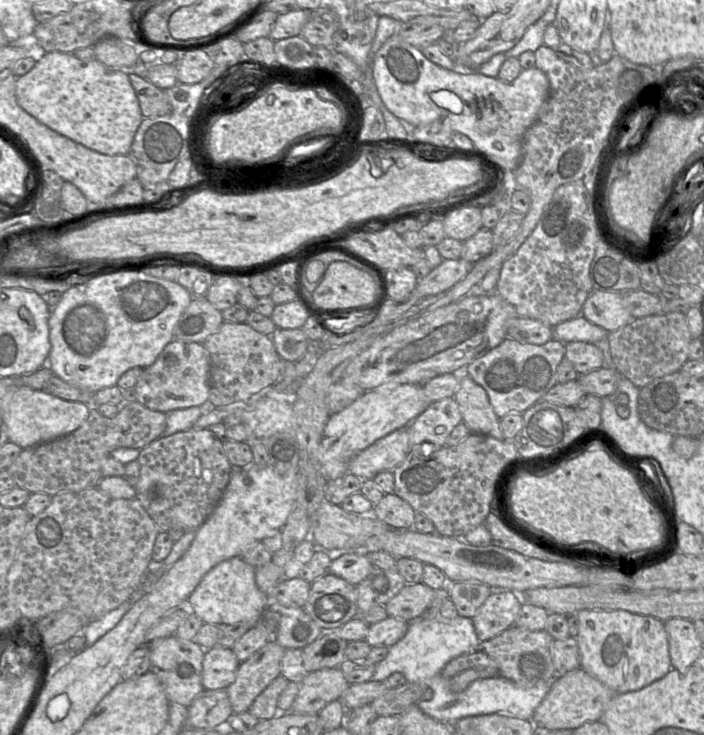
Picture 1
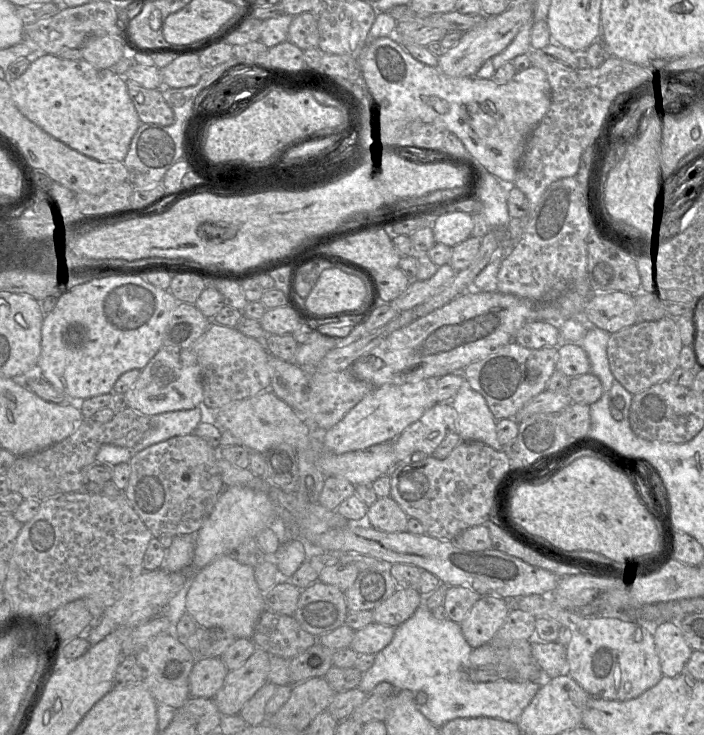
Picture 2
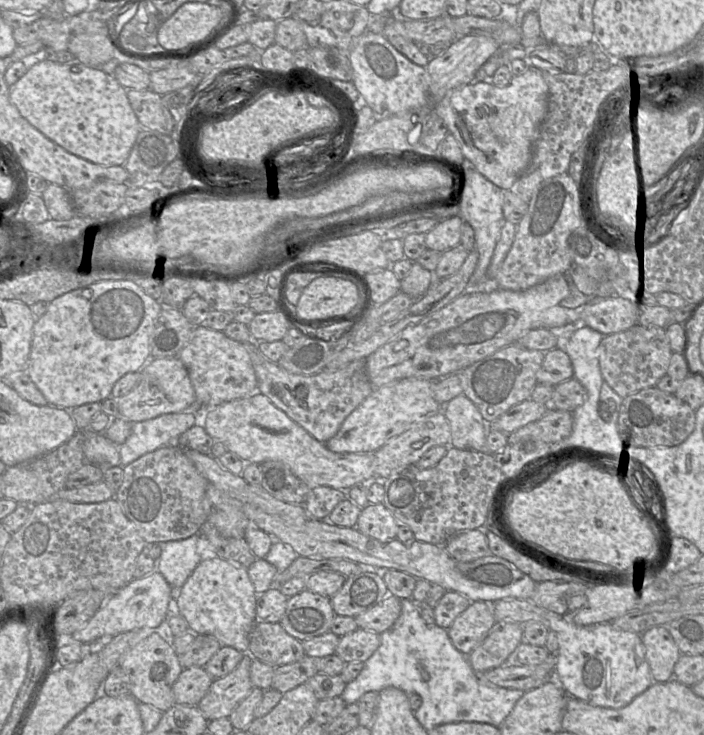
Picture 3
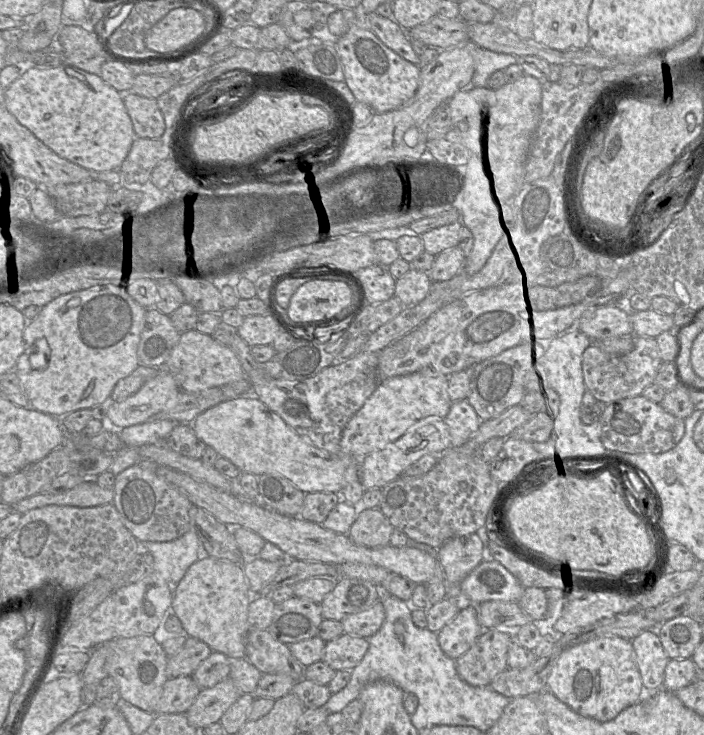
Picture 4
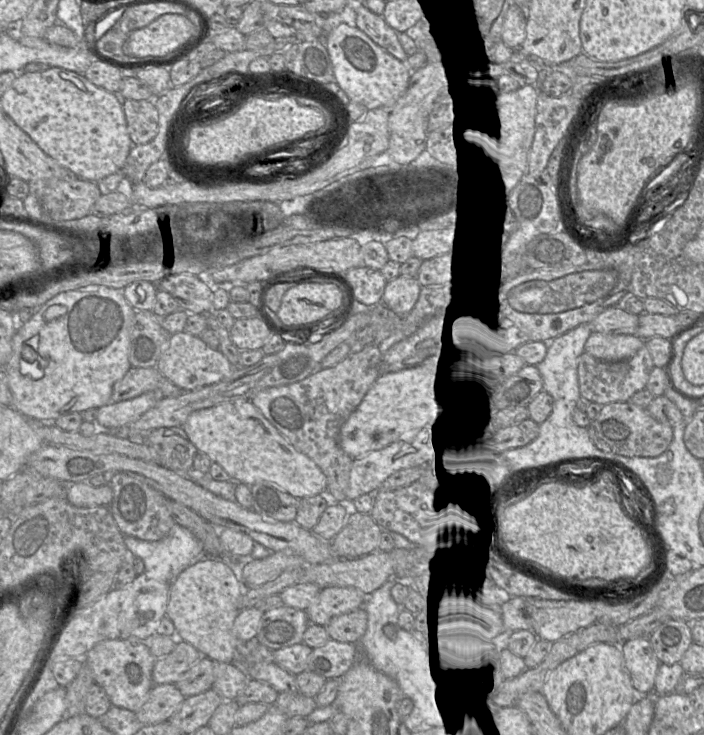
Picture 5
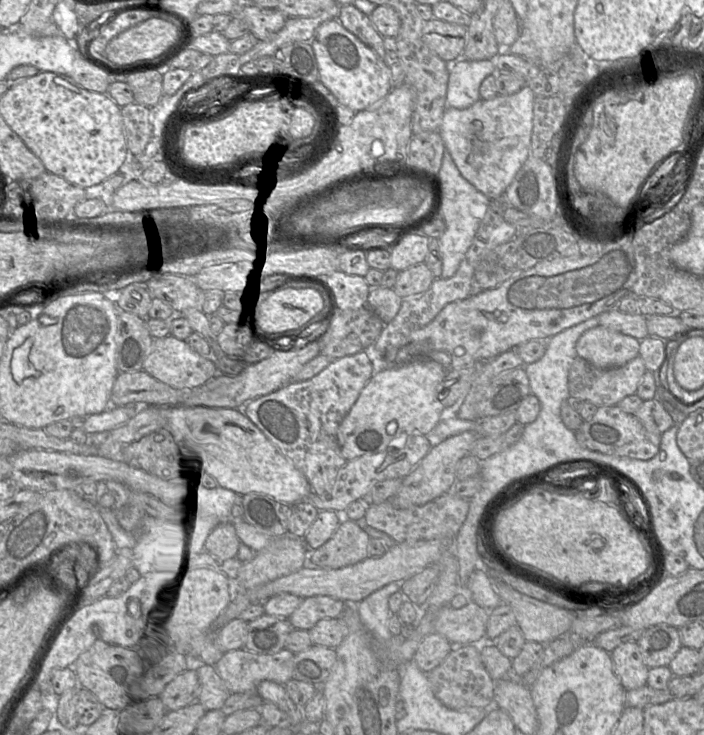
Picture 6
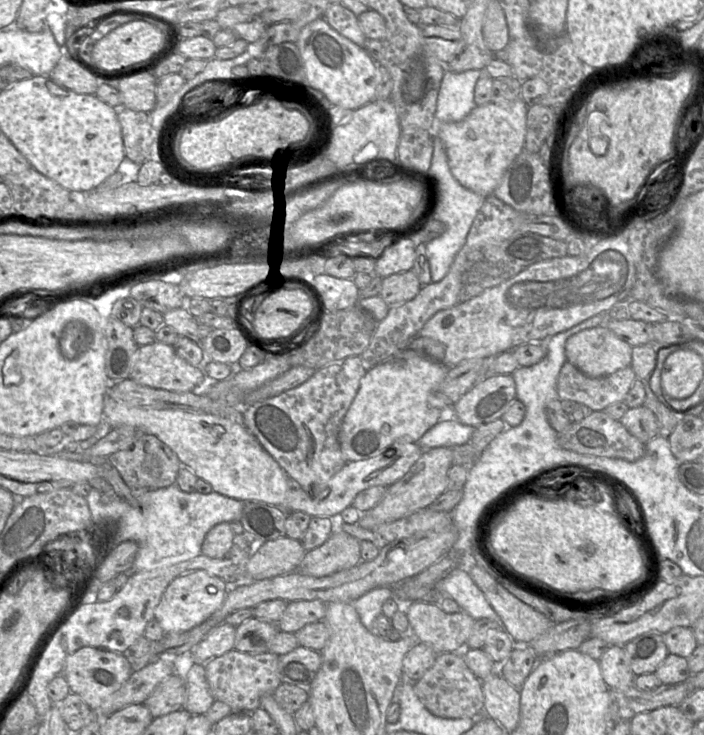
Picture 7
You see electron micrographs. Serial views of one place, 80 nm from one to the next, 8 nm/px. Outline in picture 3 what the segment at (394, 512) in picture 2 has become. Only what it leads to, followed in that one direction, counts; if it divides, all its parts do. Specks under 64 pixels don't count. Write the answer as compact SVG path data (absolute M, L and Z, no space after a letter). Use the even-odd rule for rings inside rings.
M383 503L368 504L361 510L355 528L366 536L389 542L396 538L399 523Z

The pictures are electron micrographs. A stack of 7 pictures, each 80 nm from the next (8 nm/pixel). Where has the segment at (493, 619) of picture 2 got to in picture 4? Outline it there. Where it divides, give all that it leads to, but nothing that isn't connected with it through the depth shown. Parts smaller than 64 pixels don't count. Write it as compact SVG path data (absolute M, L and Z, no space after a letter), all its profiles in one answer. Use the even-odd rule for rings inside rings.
M471 604L437 632L438 643L449 658L456 660L466 653L483 632L478 618L477 605Z

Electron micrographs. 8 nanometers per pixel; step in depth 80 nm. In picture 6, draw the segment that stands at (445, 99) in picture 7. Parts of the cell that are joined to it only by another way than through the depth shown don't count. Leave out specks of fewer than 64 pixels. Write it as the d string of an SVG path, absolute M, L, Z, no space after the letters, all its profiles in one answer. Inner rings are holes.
M459 59L449 66L446 108L466 109L480 100L482 81L496 74L492 60L468 61Z

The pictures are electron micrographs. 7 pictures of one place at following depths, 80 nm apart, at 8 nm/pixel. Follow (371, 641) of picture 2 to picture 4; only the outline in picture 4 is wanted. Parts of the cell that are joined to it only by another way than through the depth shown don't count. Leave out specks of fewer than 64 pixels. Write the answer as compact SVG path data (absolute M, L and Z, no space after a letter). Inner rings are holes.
M343 634L326 642L322 661L333 670L354 670L369 648L367 638Z

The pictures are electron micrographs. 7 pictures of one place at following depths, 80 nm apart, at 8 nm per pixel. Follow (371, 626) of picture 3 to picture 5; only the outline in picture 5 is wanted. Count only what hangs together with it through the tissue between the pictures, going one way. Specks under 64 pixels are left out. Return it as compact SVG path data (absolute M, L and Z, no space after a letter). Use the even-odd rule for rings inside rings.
M363 609L344 614L323 625L330 639L344 643L359 643L367 629L367 613Z

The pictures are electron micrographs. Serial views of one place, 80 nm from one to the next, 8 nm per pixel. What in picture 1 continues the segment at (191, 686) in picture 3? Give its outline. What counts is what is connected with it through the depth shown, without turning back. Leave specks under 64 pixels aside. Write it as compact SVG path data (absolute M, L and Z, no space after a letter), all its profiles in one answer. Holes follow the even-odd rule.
M214 646L205 649L202 662L204 690L227 689L234 682L240 663L231 648Z

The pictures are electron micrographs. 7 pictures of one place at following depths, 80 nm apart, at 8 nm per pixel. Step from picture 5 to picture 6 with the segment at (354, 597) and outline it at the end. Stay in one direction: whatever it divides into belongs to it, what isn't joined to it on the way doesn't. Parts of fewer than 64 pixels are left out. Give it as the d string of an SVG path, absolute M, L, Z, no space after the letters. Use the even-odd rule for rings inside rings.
M329 596L304 598L288 620L294 630L309 630L320 620L340 617L345 607L344 601Z

